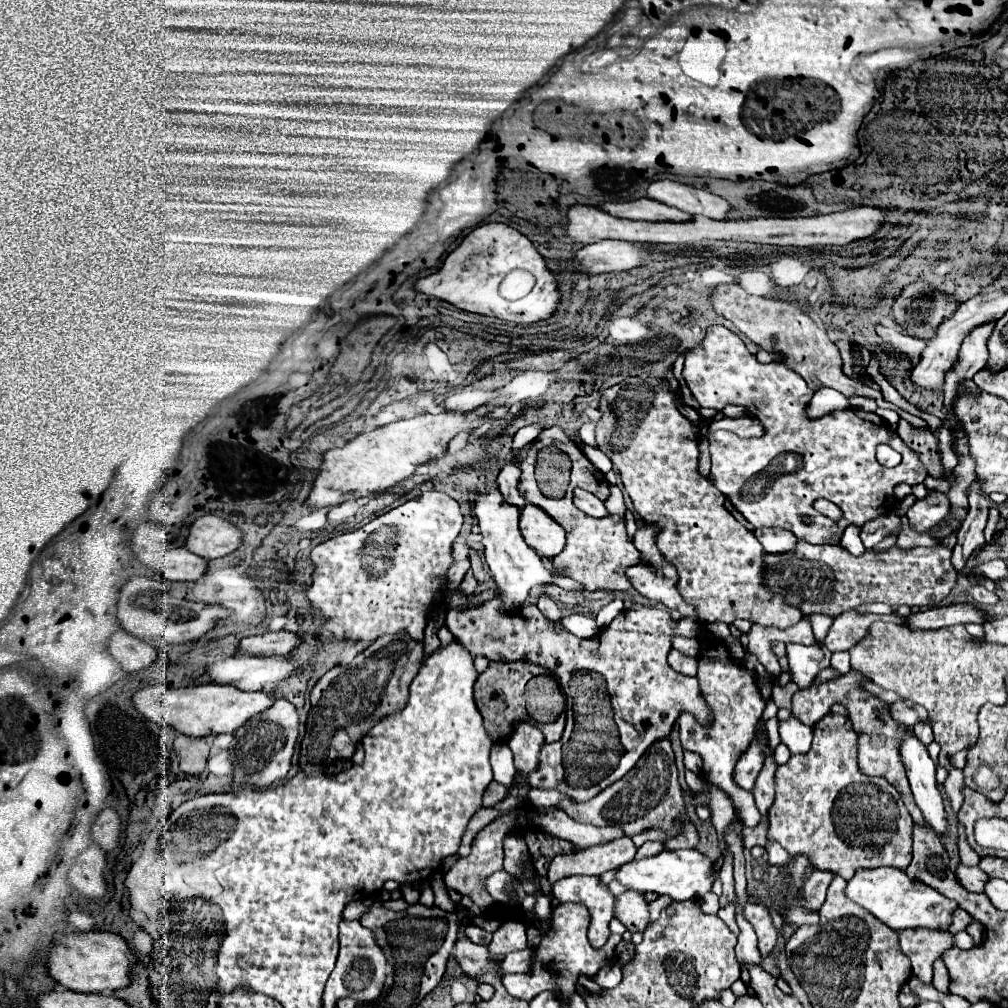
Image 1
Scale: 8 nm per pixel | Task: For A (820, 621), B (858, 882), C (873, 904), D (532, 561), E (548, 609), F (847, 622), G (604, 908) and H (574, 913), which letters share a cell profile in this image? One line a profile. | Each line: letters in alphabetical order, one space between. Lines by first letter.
A
B C
D
E
F
G
H

